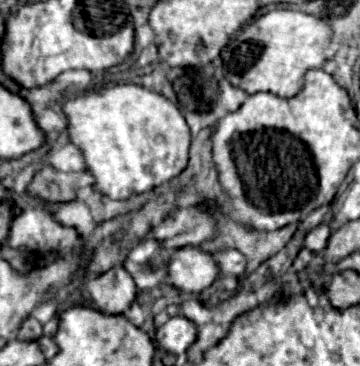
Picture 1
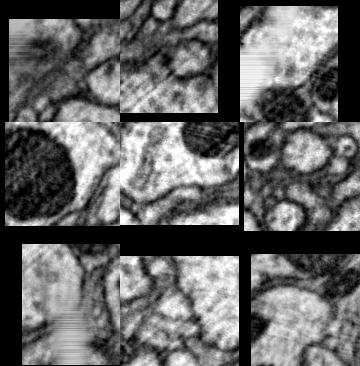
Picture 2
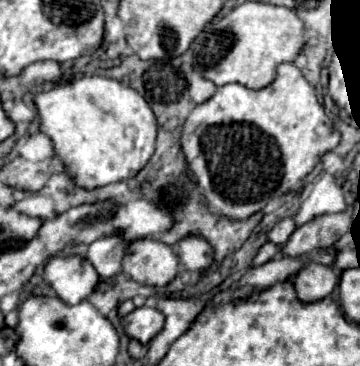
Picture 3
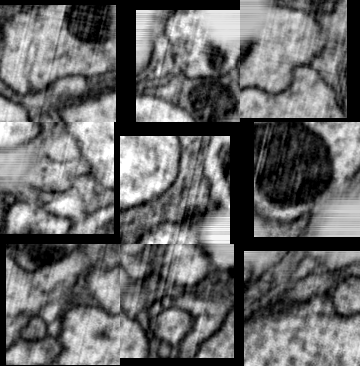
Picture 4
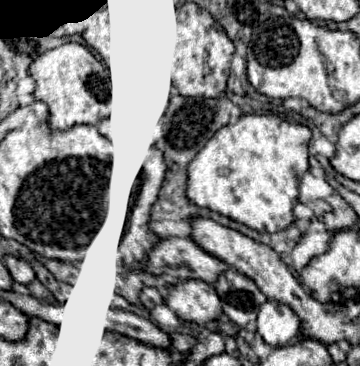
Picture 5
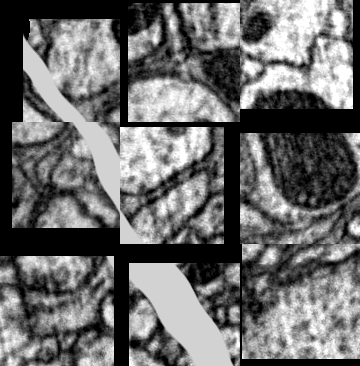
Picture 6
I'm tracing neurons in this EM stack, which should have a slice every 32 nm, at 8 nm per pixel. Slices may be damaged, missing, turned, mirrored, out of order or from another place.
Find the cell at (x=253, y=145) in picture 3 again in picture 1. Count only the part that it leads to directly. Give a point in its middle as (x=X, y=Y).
(x=277, y=160)

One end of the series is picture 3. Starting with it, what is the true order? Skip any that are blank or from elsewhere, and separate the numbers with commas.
3, 4, 1, 2, 5, 6

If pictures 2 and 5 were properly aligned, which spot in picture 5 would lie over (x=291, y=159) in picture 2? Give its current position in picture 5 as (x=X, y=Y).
(x=214, y=311)

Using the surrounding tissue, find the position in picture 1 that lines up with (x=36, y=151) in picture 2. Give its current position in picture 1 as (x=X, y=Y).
(x=280, y=148)

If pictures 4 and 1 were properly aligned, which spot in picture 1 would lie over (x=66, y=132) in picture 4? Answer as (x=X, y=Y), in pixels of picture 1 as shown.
(x=72, y=142)

